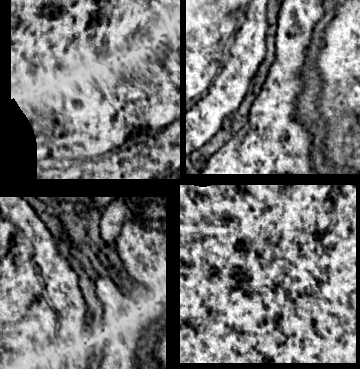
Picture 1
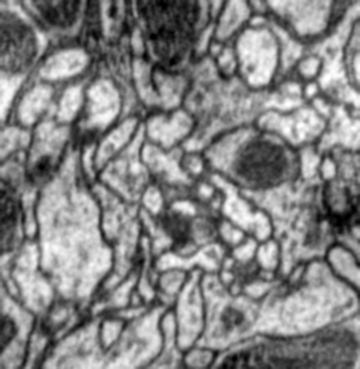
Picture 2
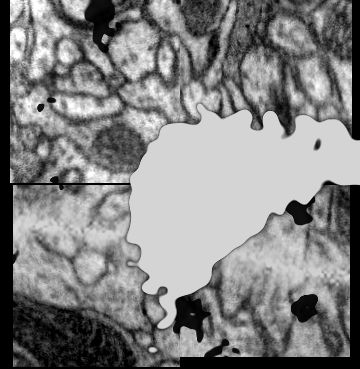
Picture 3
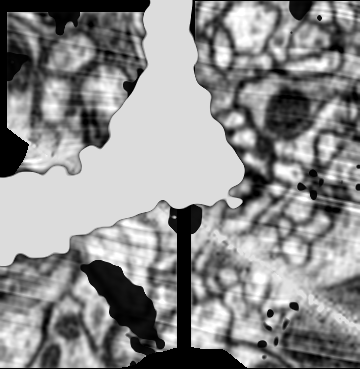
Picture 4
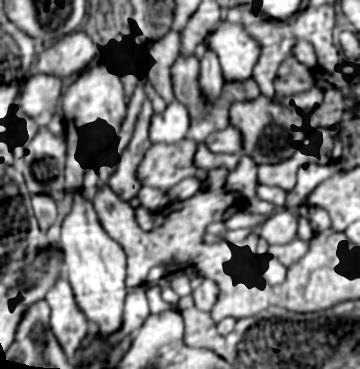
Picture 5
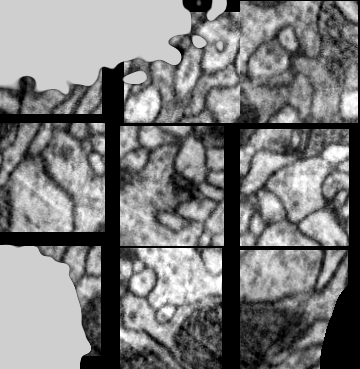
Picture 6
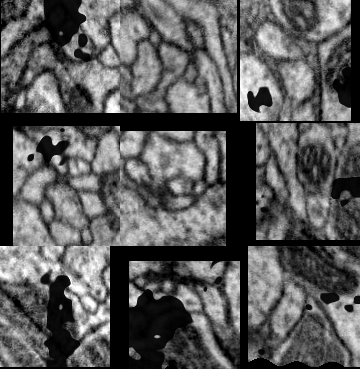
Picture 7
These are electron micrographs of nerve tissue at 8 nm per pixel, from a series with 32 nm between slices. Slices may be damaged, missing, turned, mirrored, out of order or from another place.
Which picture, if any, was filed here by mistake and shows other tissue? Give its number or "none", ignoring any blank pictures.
1

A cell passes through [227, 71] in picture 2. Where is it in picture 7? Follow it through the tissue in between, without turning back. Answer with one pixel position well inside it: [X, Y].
[145, 68]

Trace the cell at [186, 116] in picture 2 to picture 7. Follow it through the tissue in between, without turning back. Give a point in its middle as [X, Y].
[188, 104]

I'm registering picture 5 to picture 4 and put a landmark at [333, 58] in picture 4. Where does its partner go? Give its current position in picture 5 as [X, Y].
[317, 96]

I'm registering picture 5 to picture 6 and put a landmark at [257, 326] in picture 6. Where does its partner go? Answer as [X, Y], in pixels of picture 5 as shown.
[309, 336]

